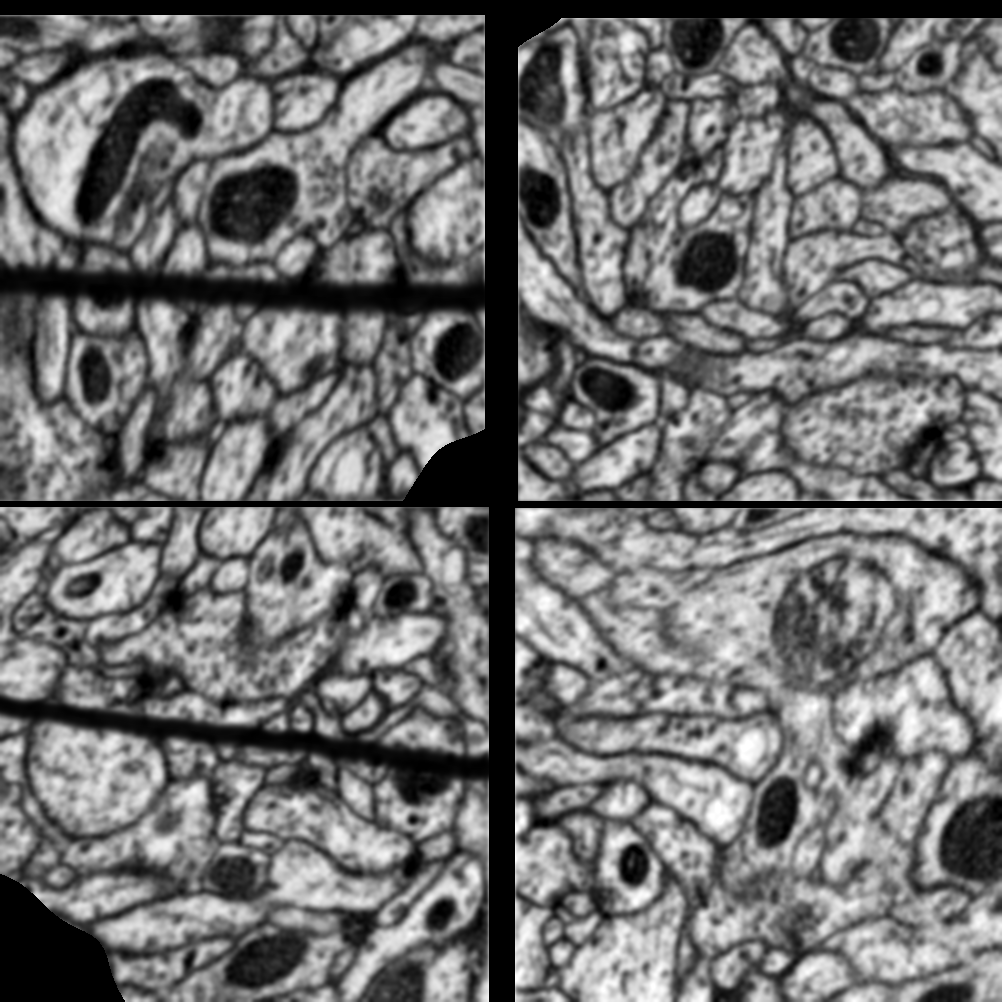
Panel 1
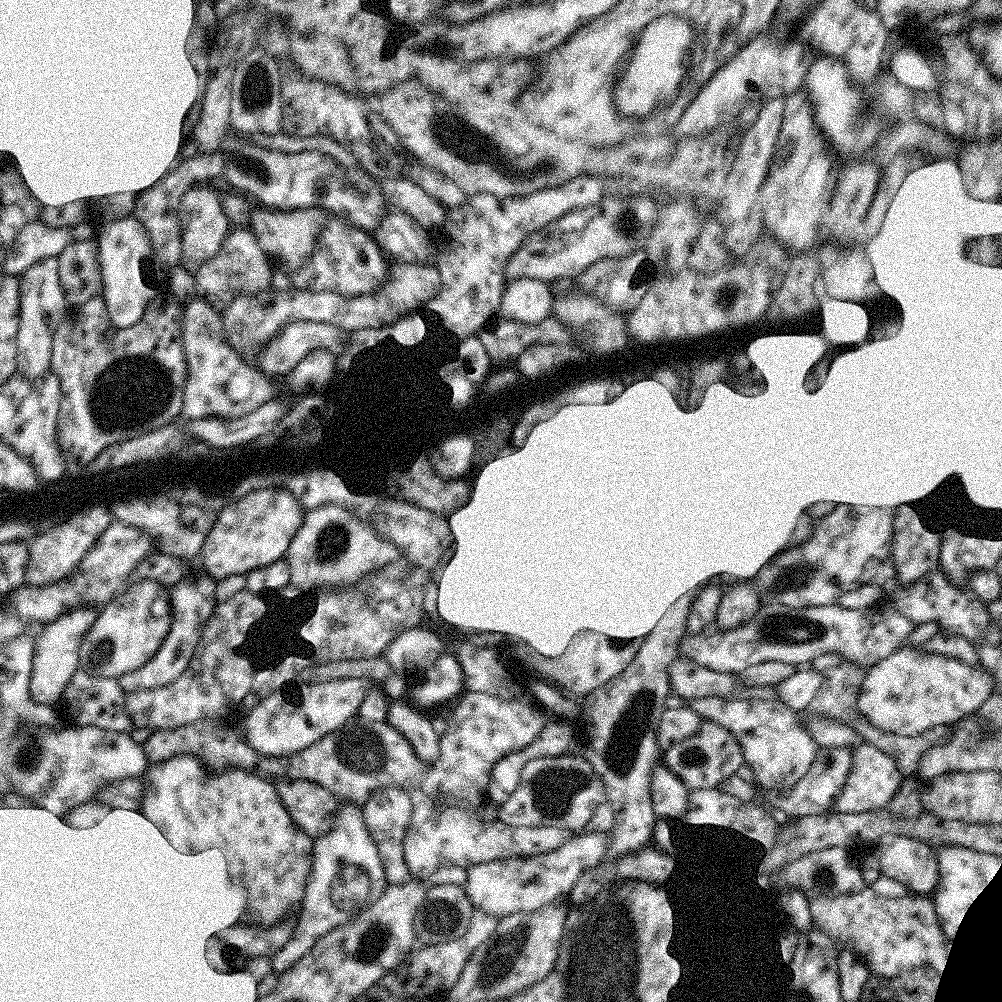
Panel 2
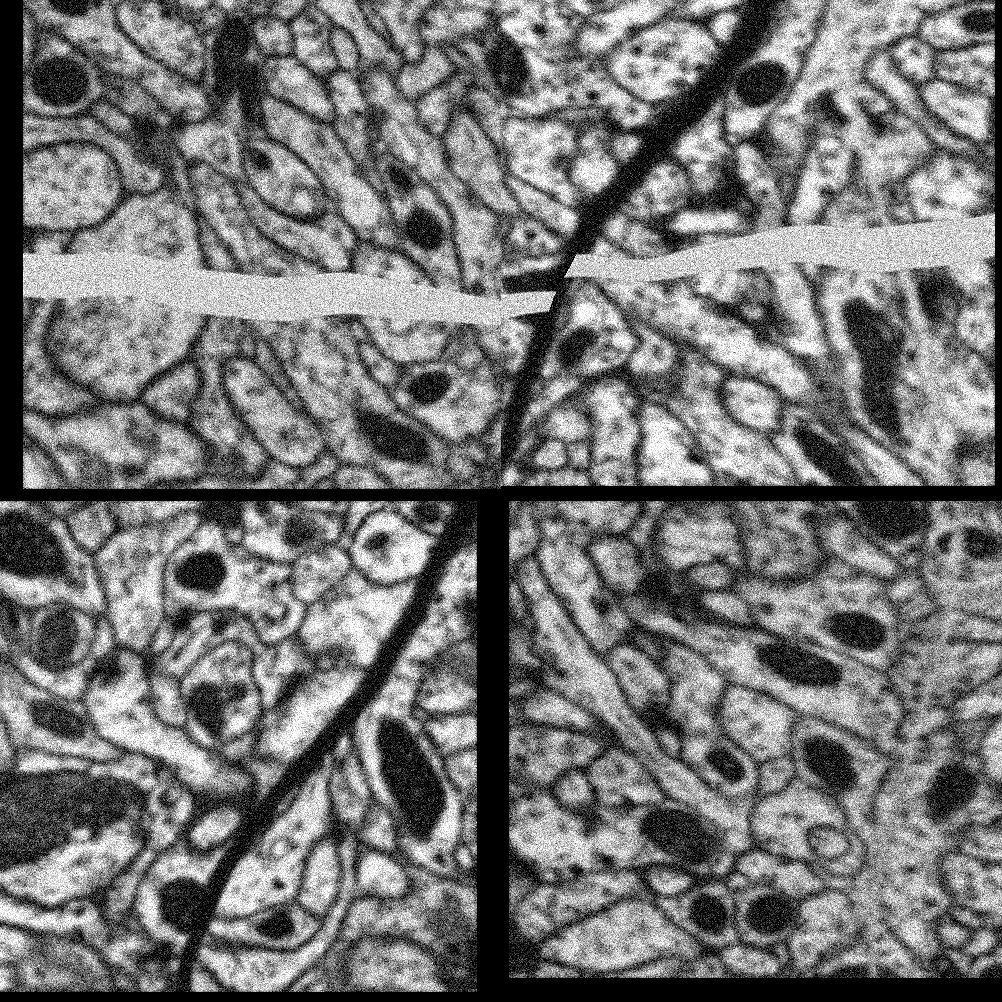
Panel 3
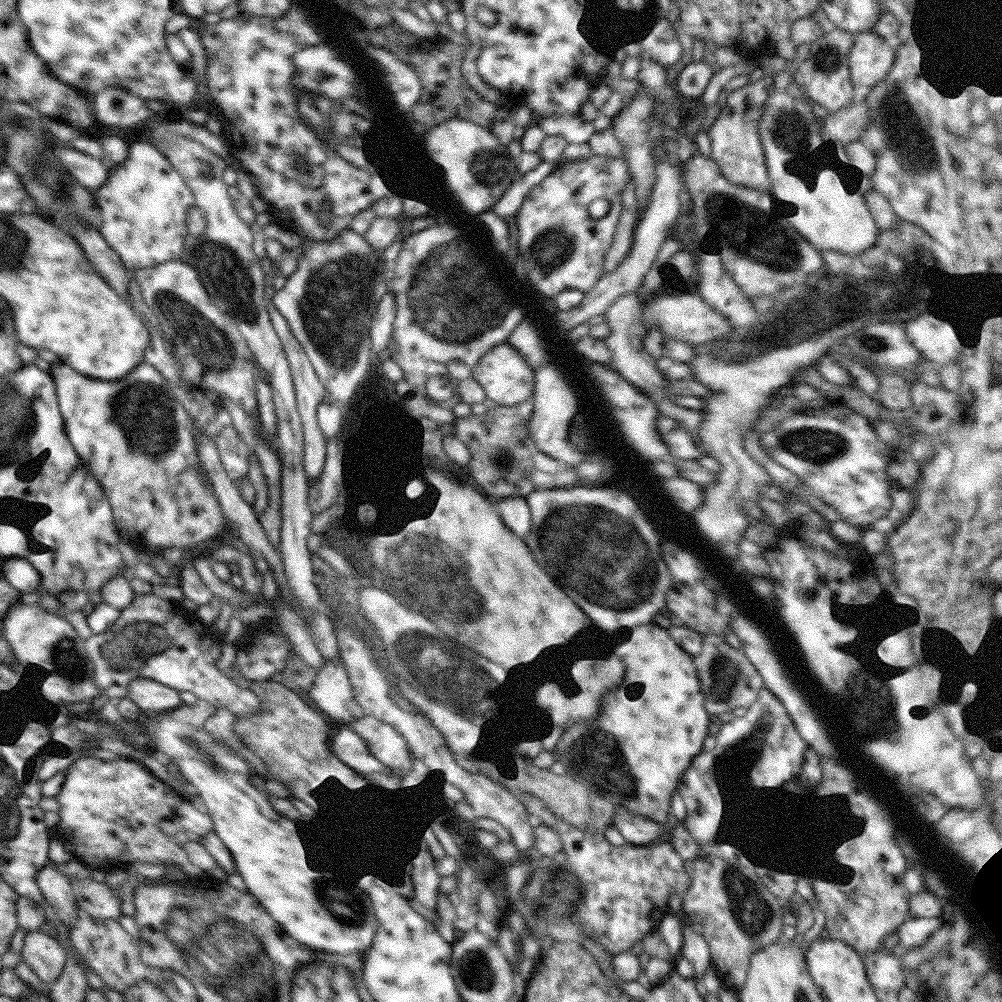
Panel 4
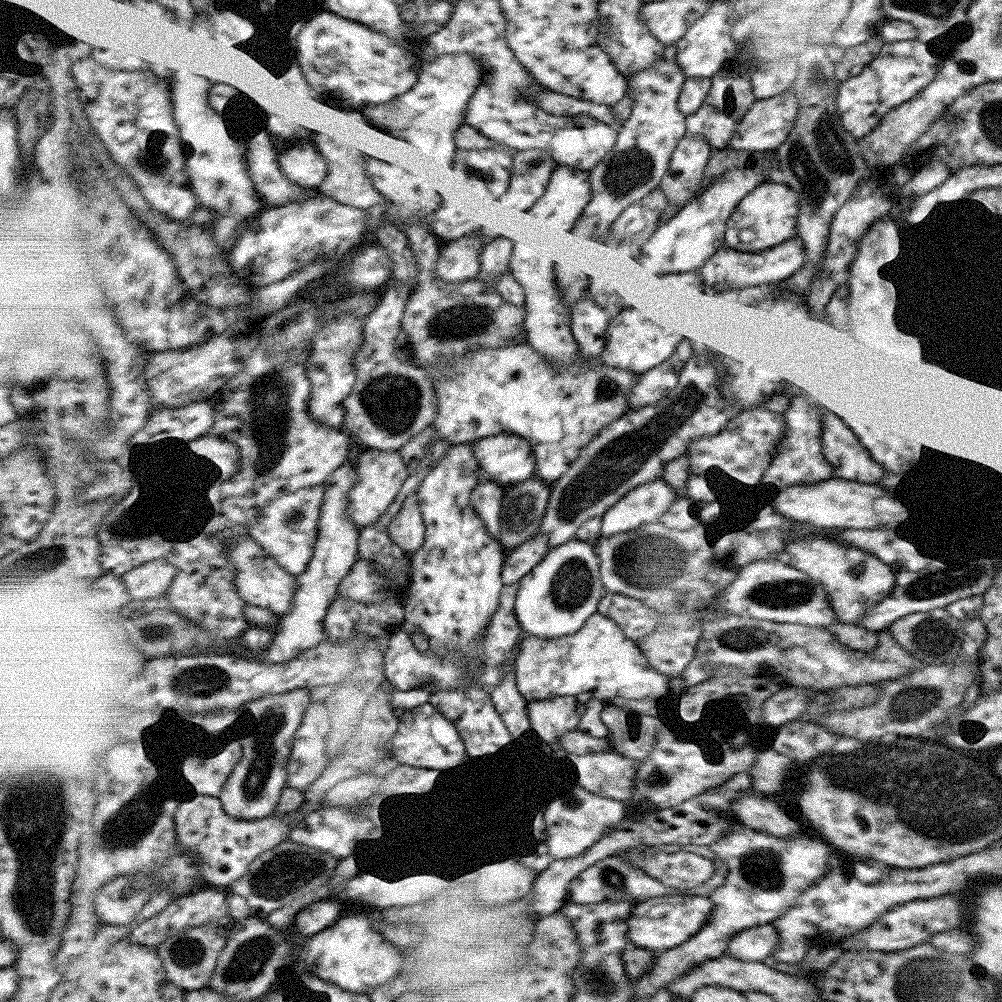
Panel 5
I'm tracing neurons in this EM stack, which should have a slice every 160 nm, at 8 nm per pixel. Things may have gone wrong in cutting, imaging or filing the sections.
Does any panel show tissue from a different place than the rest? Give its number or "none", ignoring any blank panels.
4

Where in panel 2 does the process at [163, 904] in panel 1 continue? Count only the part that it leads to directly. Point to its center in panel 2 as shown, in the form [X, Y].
[518, 883]

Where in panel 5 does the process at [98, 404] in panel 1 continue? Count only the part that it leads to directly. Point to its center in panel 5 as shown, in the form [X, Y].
[606, 774]

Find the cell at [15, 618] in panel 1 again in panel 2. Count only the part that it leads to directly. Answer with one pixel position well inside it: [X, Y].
[94, 701]

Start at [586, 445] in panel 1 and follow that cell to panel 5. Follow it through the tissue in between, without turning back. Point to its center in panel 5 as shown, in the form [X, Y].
[688, 161]

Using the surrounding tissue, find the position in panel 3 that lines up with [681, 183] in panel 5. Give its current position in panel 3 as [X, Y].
[363, 142]

